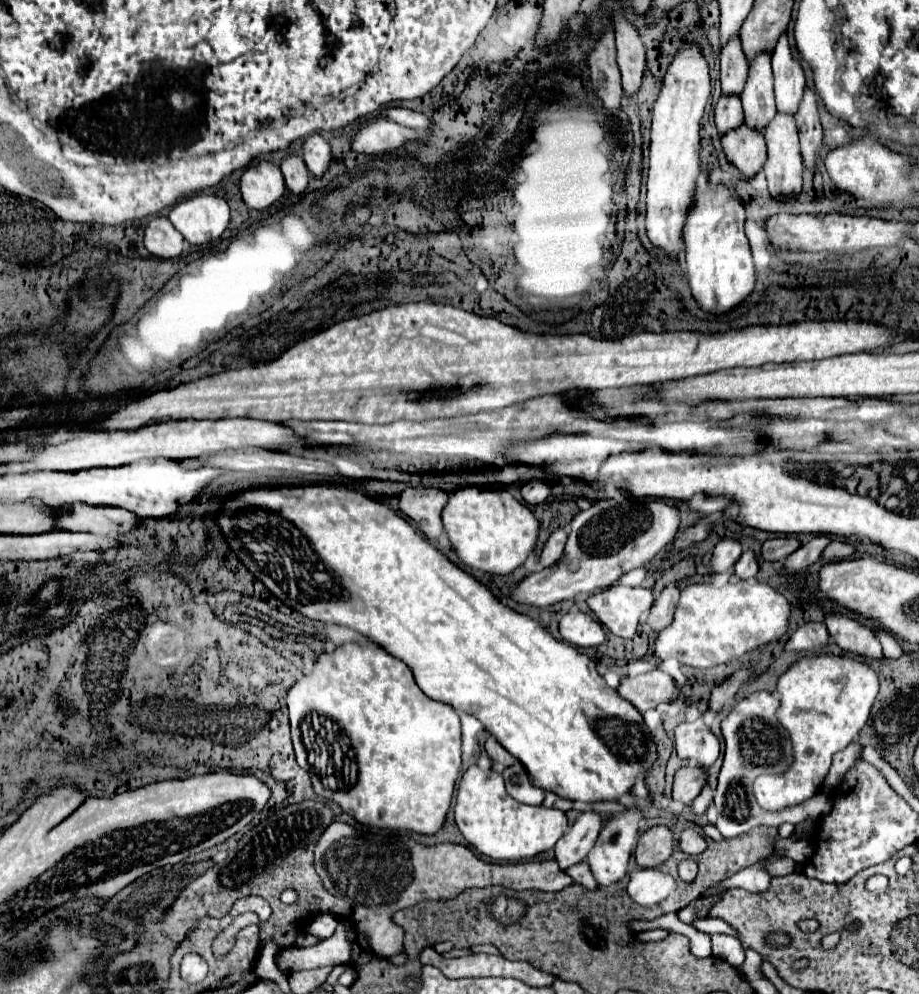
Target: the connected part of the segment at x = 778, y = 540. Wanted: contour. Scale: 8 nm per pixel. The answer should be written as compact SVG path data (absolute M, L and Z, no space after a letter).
M787 535L787 537L775 537L775 539L767 539L763 543L763 559L767 561L781 561L787 559L793 551L797 551L801 547L799 539Z

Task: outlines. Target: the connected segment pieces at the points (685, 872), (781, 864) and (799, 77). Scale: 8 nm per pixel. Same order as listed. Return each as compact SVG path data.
M685 859L685 861L679 863L679 877L681 877L685 883L691 883L691 879L695 879L695 875L697 875L697 865L695 865L695 861Z
M783 857L783 859L771 859L767 863L767 869L773 877L785 877L785 875L791 875L795 871L795 861L789 859L789 857Z
M783 35L773 51L773 75L775 75L775 97L777 111L795 117L803 99L805 75L799 59L791 53L787 35Z

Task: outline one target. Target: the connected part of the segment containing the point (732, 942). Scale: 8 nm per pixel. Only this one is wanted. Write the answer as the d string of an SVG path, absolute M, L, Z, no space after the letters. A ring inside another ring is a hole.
M711 933L709 939L711 939L711 949L713 949L715 957L729 961L733 967L739 967L745 961L745 953L739 947L739 939L735 939L733 935Z

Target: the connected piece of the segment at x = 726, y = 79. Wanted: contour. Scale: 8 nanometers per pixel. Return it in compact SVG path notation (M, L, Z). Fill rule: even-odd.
M735 37L721 51L721 89L723 89L723 95L739 97L743 93L747 73L749 73L749 67L747 67L745 55L741 51L739 37Z

